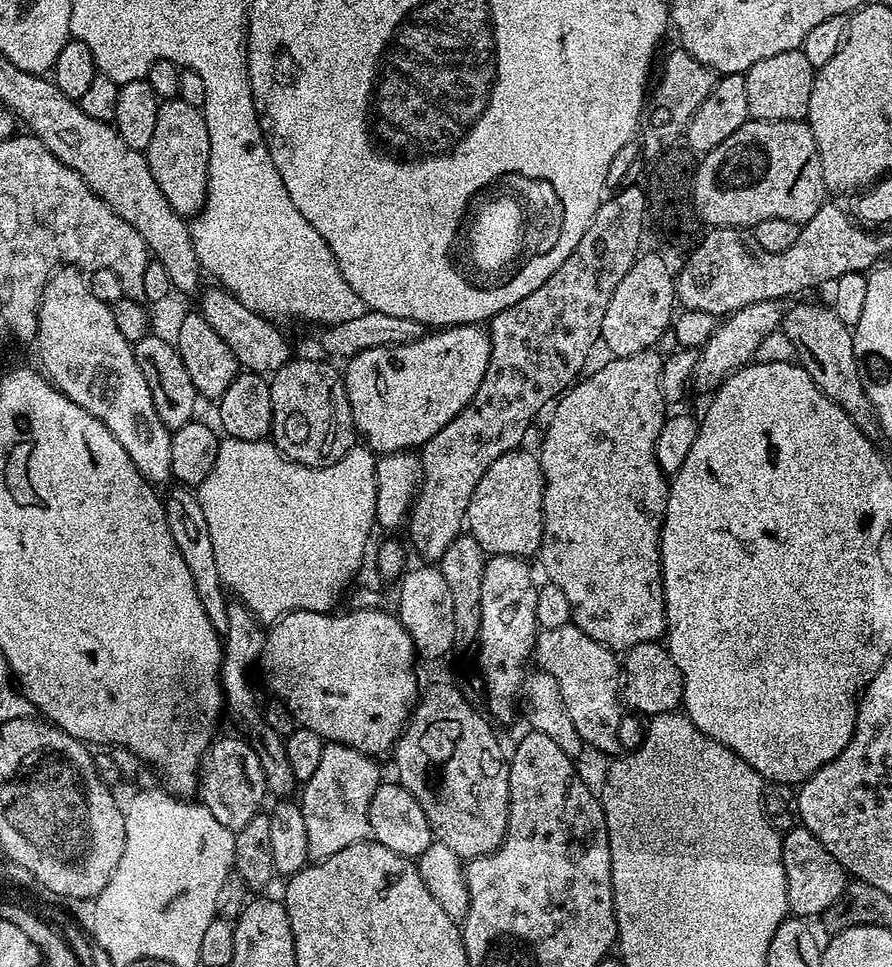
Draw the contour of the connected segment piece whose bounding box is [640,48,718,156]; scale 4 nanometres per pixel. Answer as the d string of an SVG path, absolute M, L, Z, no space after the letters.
M674 48L666 58L662 66L662 74L658 80L654 96L650 98L648 115L652 121L649 122L646 134L641 135L641 150L648 150L652 156L654 152L663 149L668 141L676 138L680 140L687 129L690 118L694 111L706 100L710 90L716 85L717 73L706 65L698 62L687 51L681 48Z

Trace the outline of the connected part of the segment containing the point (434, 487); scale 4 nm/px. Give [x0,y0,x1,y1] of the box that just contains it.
[406,188,642,561]

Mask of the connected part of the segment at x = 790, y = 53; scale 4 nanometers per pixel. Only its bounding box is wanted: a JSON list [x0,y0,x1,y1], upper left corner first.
[743,49,816,120]

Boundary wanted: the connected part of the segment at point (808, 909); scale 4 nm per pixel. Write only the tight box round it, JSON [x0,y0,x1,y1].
[782,826,848,917]

